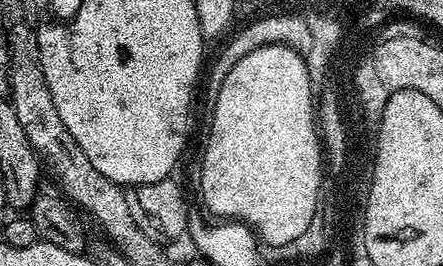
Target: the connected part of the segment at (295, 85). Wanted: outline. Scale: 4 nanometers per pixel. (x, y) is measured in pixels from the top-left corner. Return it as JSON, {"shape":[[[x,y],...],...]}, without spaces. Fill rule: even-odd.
{"shape":[[[267,45],[250,52],[238,60],[234,68],[222,81],[221,92],[218,93],[216,102],[211,103],[212,110],[212,131],[208,134],[208,143],[204,146],[204,159],[200,162],[200,194],[208,205],[212,214],[217,214],[220,220],[235,220],[238,223],[247,223],[254,228],[255,233],[266,232],[268,238],[274,240],[286,240],[292,238],[299,230],[312,228],[309,223],[310,216],[315,209],[317,178],[316,173],[320,170],[320,161],[316,159],[316,137],[314,136],[314,112],[312,105],[308,103],[308,77],[304,66],[300,66],[298,52],[290,46]]]}

